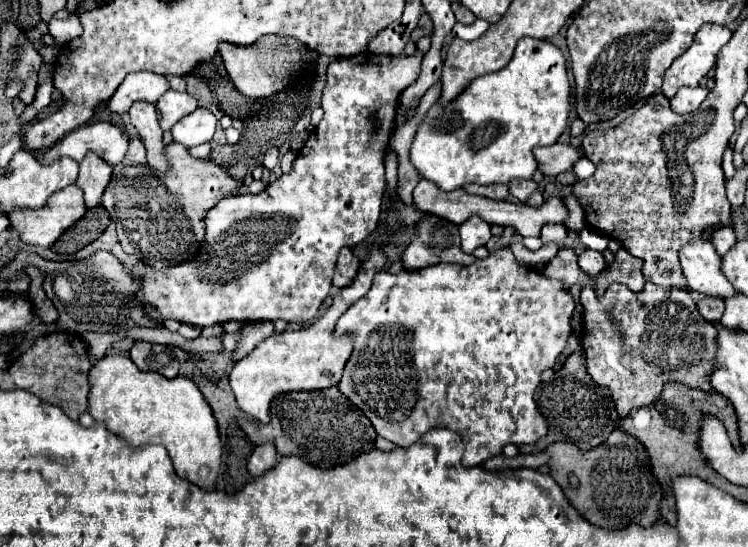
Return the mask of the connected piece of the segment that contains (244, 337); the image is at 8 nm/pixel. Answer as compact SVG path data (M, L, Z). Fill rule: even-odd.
M267 320L265 324L255 324L255 326L251 326L251 328L243 326L243 328L235 333L239 335L240 342L239 348L233 352L233 356L235 356L235 360L239 360L239 358L247 356L261 340L265 340L267 336L273 334L273 322Z

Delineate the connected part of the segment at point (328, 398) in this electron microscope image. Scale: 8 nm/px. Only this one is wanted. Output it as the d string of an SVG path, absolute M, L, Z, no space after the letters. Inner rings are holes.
M337 386L311 392L279 394L271 404L269 424L251 420L237 420L237 424L247 432L253 444L273 442L281 456L305 456L309 464L323 470L341 466L361 452L373 450L377 436L369 418L355 404L351 404Z

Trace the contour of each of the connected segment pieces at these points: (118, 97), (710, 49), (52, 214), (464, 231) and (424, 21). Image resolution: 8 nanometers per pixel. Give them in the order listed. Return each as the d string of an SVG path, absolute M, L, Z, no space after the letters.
M133 72L129 74L123 84L117 88L113 98L109 100L107 108L115 114L125 114L129 112L133 102L153 102L169 90L169 82L165 76L153 74L153 72Z
M705 24L705 28L697 32L691 48L681 54L665 72L661 86L663 94L671 100L679 88L699 86L701 78L705 78L705 74L715 66L717 52L729 42L729 38L731 32L727 26Z
M73 184L73 186L67 186L63 188L61 192L53 194L45 206L41 208L19 208L19 210L13 210L7 214L11 226L19 232L19 238L21 242L25 244L33 244L33 246L51 246L73 222L77 222L79 218L83 218L83 214L87 212L85 208L85 202L83 202L83 192Z
M471 216L467 222L463 222L459 226L459 234L461 234L461 250L471 254L475 248L485 246L487 240L491 238L491 226L485 224L485 220L481 220L479 216Z
M421 14L419 24L417 24L417 28L413 30L413 34L411 34L411 40L417 42L419 38L423 38L423 36L431 36L431 34L433 34L433 22L431 22L431 18L429 18L427 14Z

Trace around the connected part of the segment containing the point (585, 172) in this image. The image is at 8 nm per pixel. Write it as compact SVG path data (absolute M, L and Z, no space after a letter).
M581 158L577 164L575 164L575 174L577 174L577 178L579 180L583 180L583 178L589 178L593 172L595 172L595 166L587 160L587 158Z

